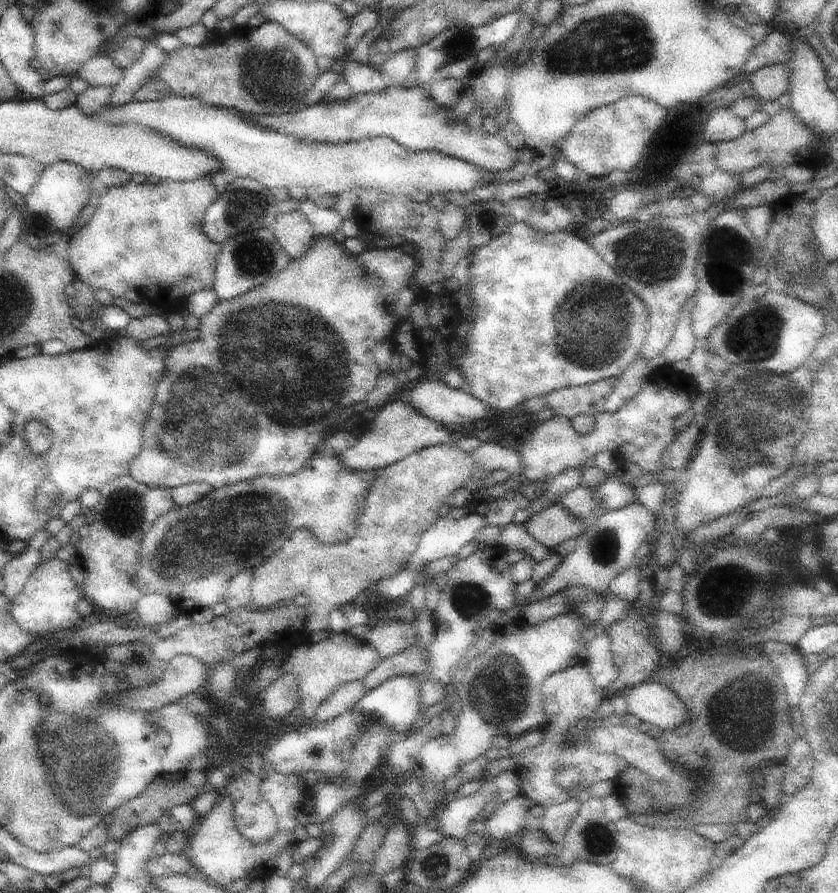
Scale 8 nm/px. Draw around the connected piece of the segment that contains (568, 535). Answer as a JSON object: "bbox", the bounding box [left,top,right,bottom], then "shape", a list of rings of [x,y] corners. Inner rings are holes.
{"bbox":[523,502,587,552],"shape":[[[555,502],[553,506],[537,512],[523,526],[537,544],[555,552],[561,542],[577,540],[585,532],[587,522],[575,518],[561,502]]]}

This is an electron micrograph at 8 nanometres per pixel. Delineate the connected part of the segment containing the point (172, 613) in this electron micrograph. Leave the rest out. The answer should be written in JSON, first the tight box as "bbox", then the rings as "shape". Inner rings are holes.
{"bbox":[135,594,181,628],"shape":[[[145,594],[137,600],[135,612],[141,616],[141,622],[147,624],[147,628],[155,628],[159,624],[169,624],[173,622],[181,610],[177,610],[165,596],[159,594]]]}

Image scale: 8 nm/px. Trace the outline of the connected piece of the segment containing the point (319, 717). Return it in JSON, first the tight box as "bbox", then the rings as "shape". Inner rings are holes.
{"bbox":[315,680,367,724],"shape":[[[353,680],[353,682],[347,682],[343,686],[339,686],[333,696],[323,702],[317,710],[315,710],[315,720],[317,724],[321,722],[327,722],[339,714],[345,714],[345,712],[353,712],[357,708],[357,702],[361,698],[367,698],[367,692],[363,688],[363,682],[359,680]]]}

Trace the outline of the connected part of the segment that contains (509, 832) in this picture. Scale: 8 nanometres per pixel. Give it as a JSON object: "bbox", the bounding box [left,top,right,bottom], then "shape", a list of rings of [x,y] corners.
{"bbox":[483,796,529,842],"shape":[[[515,796],[507,800],[499,810],[493,808],[489,816],[483,820],[483,832],[491,836],[491,840],[507,842],[517,832],[525,832],[525,814],[529,814],[529,802],[525,796]]]}

